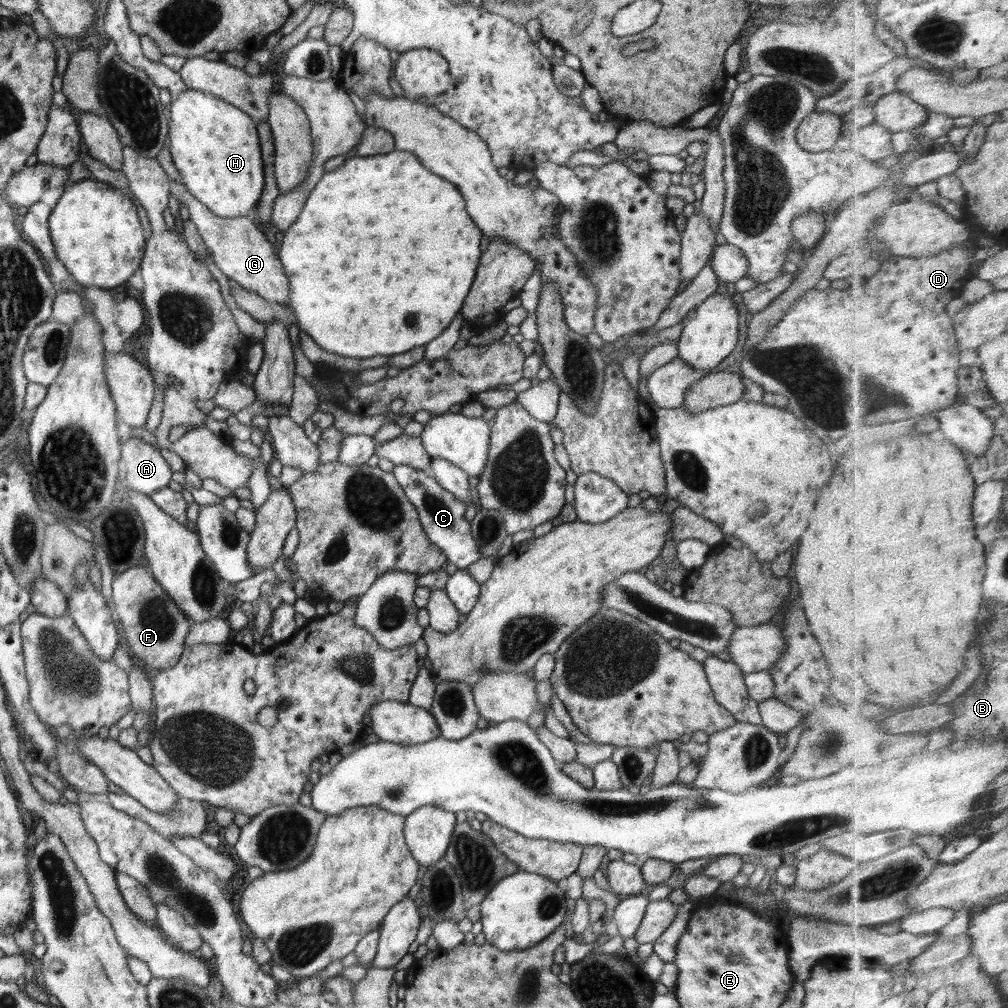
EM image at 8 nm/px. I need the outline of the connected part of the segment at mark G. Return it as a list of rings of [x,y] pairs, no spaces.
[[[170,181],[170,196],[186,205],[189,220],[196,224],[200,236],[207,246],[207,250],[214,258],[214,264],[226,274],[229,279],[235,280],[246,290],[255,292],[268,302],[285,304],[289,302],[289,282],[279,259],[278,253],[272,243],[266,239],[265,234],[254,224],[252,216],[238,218],[220,218],[211,210],[205,208],[190,192],[186,186],[177,181]]]

